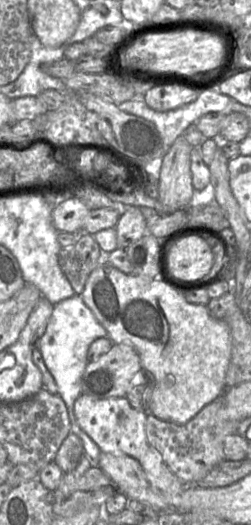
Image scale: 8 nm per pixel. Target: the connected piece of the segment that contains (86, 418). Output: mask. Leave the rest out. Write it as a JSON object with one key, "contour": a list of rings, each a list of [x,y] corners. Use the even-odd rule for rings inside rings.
{"contour":[[[81,394],[74,403],[74,414],[81,429],[99,446],[101,452],[136,459],[152,490],[162,496],[176,496],[185,485],[169,469],[161,454],[147,441],[145,421],[148,413],[136,410],[126,397],[97,399]]]}

